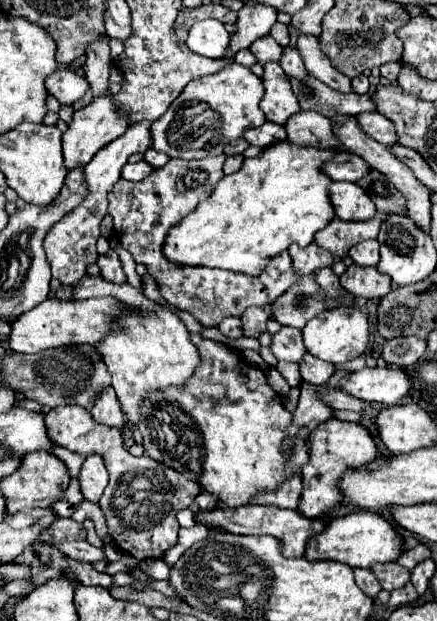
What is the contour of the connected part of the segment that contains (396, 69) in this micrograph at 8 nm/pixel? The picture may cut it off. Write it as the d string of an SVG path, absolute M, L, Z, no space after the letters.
M388 62L388 64L380 66L380 74L382 74L386 80L394 82L396 76L400 74L400 62Z

